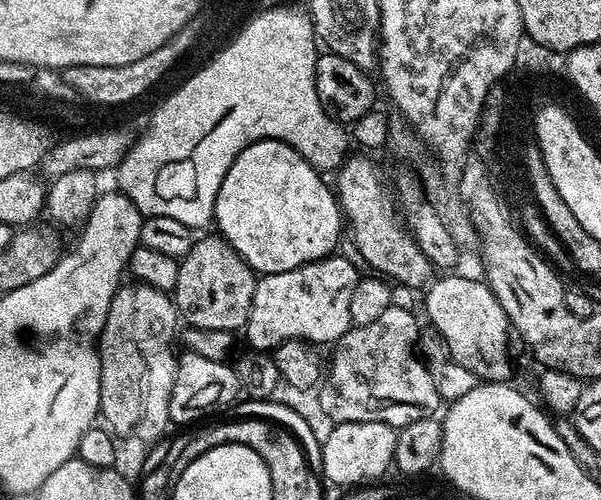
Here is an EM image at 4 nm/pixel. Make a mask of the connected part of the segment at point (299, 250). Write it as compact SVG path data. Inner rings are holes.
M264 138L243 148L219 186L213 212L216 233L261 276L330 257L343 234L343 215L336 193L321 178L286 142Z

